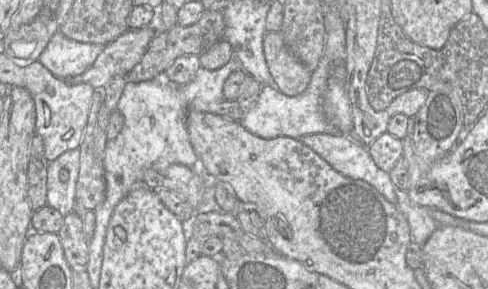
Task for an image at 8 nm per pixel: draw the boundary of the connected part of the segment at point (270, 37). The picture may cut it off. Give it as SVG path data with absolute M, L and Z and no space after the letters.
M266 31L263 51L270 75L282 94L295 97L307 89L311 72L292 54L280 32Z

